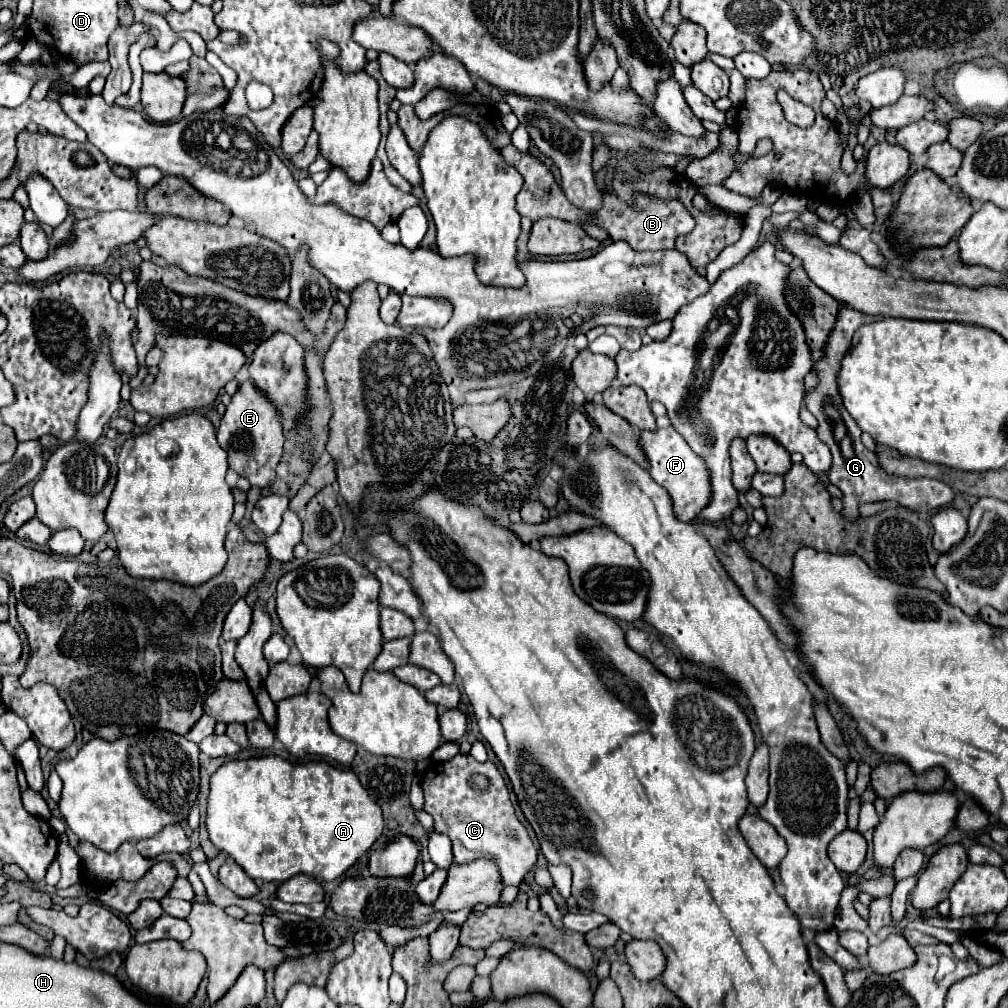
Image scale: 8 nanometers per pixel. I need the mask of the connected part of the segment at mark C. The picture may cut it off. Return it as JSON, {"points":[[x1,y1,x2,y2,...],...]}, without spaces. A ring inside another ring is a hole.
{"points":[[458,754,458,756,454,756,448,762,432,762,428,766,428,770,424,772,422,786,424,786,424,800,426,800,424,810,434,818,436,832,446,834,452,840,454,860,458,864,468,864,468,862,478,860,478,858,488,858,488,860,492,860,498,866,504,886,520,886,520,882,526,878,526,874,536,866,538,852,534,848,534,842,528,836,528,830,520,824,520,820,518,820,516,812,514,812,514,806,510,802,510,794,508,794,506,782,504,782,502,774,498,772,498,768,490,760,480,764,470,754],[472,770,476,770,476,772,480,772,480,774,490,778,492,784,490,784,490,792,488,794,476,794,474,790,470,790,468,776,470,776]]}

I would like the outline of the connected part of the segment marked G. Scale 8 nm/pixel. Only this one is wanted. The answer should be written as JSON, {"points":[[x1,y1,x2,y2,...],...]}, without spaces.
{"points":[[846,304,840,306,836,324,834,324,830,338,828,338,824,350,822,350,822,356,818,360,814,360,814,364,812,364,812,372,818,376,818,386,808,390,806,396,804,396,804,406,818,420,816,434,820,436,820,440,832,452,832,466,824,474,830,480,830,484,840,488,842,502,844,502,842,518,848,520,848,522,856,522,860,518,858,508,860,508,860,504,866,504,866,502,892,500,898,506,904,506,904,508,910,508,910,510,916,510,916,512,930,512,930,510,938,510,942,506,952,504,952,500,956,498,956,492,952,492,952,488,946,486,940,480,930,480,930,478,910,480,910,478,896,478,896,476,890,476,890,474,882,474,882,470,878,468,878,462,876,462,876,454,862,444,862,440,860,440,862,430,858,428,856,420,844,408,840,388,838,388,838,374,840,374,840,368,842,368,840,362,848,354,848,350,852,348,854,332,860,326,870,324,874,320,878,320,878,316,870,318,868,314,858,312,858,310,854,310]]}

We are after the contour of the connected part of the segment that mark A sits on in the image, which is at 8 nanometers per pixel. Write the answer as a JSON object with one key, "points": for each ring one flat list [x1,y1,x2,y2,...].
{"points":[[258,756,258,758,248,758,248,760,230,760,226,764,222,764,216,774,210,778,210,796,208,796,208,818,206,818,206,826,208,826,208,834,210,840,216,848,228,852,242,868,244,872,252,878,252,880,266,880,266,882,284,882,296,874,308,874,312,878,316,878,318,882,332,882,338,876,342,876,360,856,364,856,372,844,380,838,382,828,384,828,384,820,382,820,382,810,380,806,368,796,368,792,362,788,360,780,356,778,356,774,352,770,338,770,332,768,328,762,324,760,310,760,304,764,292,764,280,756]]}

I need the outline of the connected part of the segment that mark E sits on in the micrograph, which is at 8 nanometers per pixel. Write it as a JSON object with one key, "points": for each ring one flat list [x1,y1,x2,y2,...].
{"points":[[252,380,240,382,238,392,232,396,232,402,226,406,226,414,222,416,218,428,218,444,226,450,230,468,244,476,252,486,270,486,276,476,276,466,282,458,284,434,282,434,282,418,280,410,268,400,262,390,256,390]]}

